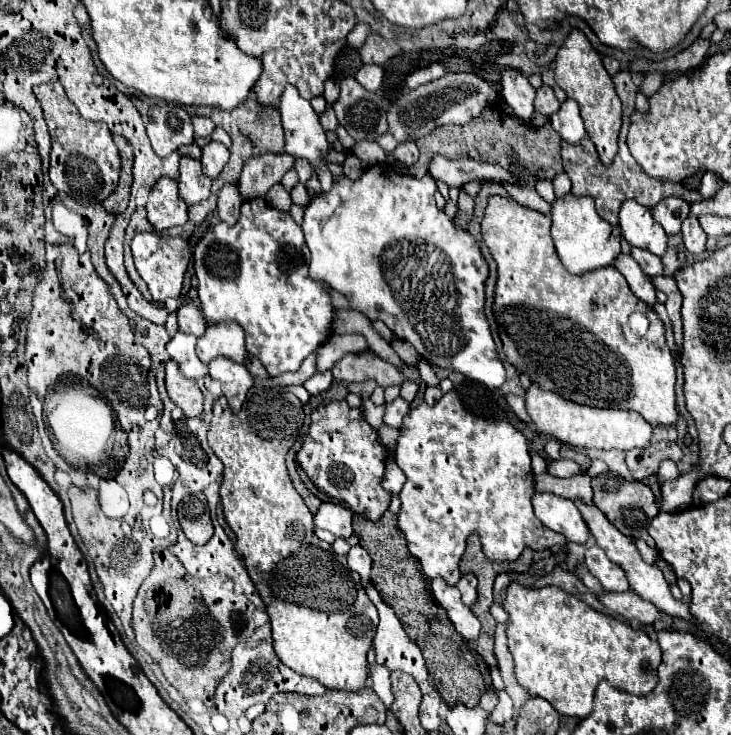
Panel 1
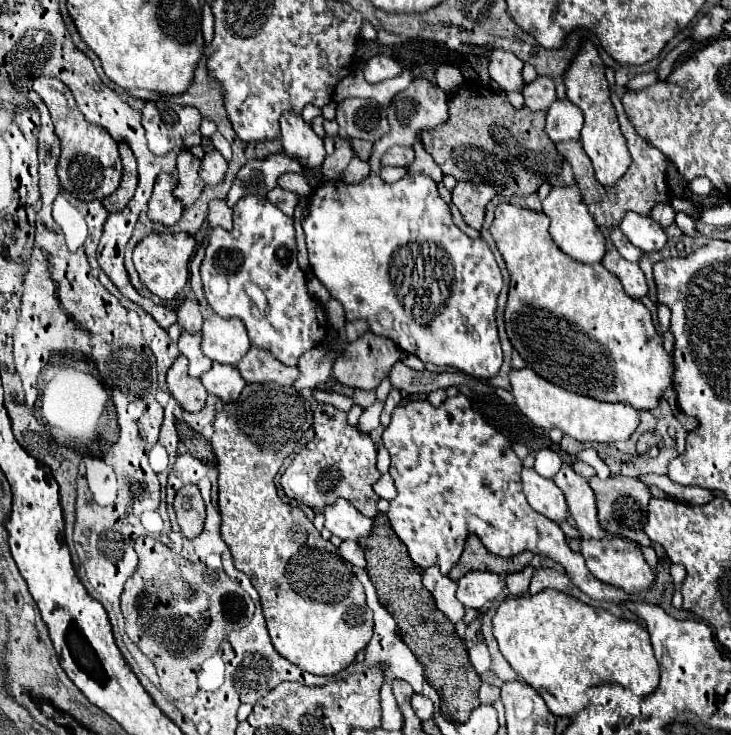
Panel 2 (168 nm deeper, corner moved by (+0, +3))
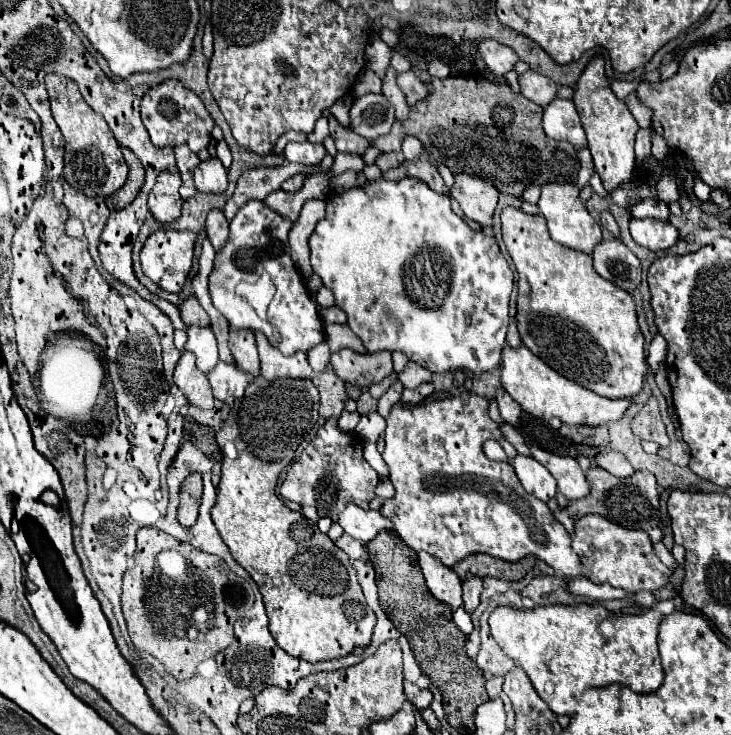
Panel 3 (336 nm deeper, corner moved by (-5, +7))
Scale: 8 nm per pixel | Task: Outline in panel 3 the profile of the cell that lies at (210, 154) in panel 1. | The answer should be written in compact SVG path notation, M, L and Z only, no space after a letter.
M209 158L195 168L195 186L201 192L223 192L227 188L227 170L219 158Z

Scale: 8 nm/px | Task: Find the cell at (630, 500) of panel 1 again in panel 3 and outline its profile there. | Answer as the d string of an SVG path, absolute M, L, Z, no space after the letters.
M589 468L587 480L591 484L591 494L583 500L569 502L567 510L557 510L555 518L569 530L573 526L573 518L585 516L585 514L597 514L603 516L615 524L621 524L623 528L635 528L645 530L651 536L651 542L661 540L661 530L657 526L659 522L659 494L657 494L657 482L655 476L647 470L633 472L627 480L619 480L613 474L609 474L603 468Z

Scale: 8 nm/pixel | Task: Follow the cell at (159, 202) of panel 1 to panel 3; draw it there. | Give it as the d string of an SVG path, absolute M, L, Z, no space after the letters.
M165 170L157 176L157 182L149 194L149 212L155 216L157 222L169 224L179 218L183 206L179 188L181 188L179 172Z

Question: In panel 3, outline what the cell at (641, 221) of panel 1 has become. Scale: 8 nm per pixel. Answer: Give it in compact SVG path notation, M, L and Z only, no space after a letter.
M631 218L631 236L637 244L643 248L649 248L653 252L657 250L667 250L677 244L679 232L675 226L663 220L653 220L653 218Z

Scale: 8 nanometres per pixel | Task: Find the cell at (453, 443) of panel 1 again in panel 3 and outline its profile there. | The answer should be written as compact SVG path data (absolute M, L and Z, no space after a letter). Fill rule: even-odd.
M461 392L457 396L417 406L405 406L403 402L397 402L387 416L383 450L383 460L389 466L389 480L395 486L395 496L385 500L381 512L393 522L395 532L409 548L415 552L429 552L445 566L453 566L473 552L491 554L507 562L517 562L533 554L553 566L559 576L587 578L579 556L575 556L575 550L571 548L573 536L563 528L561 522L555 520L545 502L535 500L535 496L527 496L527 492L523 492L523 486L511 468L511 460L515 456L517 450L505 440L499 426L489 418L489 402L479 394ZM485 440L497 440L505 450L507 460L489 460L483 452Z

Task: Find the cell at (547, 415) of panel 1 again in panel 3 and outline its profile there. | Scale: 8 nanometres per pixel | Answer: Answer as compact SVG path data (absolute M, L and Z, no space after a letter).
M507 346L503 350L503 358L501 358L501 382L503 388L511 394L511 398L531 416L541 418L541 420L551 420L551 418L559 418L561 422L569 424L569 426L605 426L611 422L619 422L627 408L631 406L631 402L627 398L619 398L619 400L609 400L609 398L599 398L595 396L595 392L585 390L583 386L563 378L561 374L557 374L553 368L549 368L543 360L539 360L535 354L529 352L529 348L521 346L521 348L511 348Z

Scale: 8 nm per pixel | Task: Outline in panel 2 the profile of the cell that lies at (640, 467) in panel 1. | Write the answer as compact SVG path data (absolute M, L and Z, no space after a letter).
M644 432L644 434L640 436L640 440L638 440L638 452L644 454L644 452L648 452L650 446L660 444L660 442L662 442L660 434L656 434L656 432Z

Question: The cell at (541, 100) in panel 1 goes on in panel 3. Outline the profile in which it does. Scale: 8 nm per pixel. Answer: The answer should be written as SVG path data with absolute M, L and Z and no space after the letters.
M533 70L519 76L519 86L525 98L529 98L531 102L543 108L557 96L557 84L551 78Z

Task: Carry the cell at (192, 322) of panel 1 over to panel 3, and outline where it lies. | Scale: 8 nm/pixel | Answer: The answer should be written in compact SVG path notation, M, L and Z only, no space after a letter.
M189 296L187 300L183 300L179 304L179 310L181 310L181 318L187 326L209 326L209 316L207 312L203 310L203 306L199 304L199 300L195 296Z

